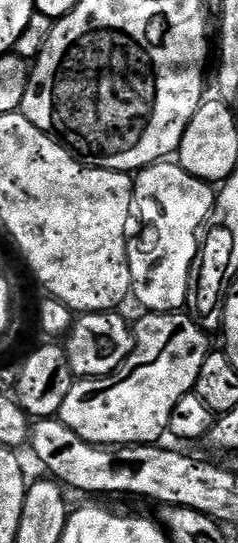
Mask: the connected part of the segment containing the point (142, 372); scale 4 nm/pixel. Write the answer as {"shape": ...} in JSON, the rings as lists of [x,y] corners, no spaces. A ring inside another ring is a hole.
{"shape":[[[147,312],[139,321],[134,321],[135,348],[129,358],[117,371],[108,376],[98,376],[92,380],[76,379],[75,384],[61,402],[58,420],[73,434],[81,434],[85,442],[104,446],[121,444],[153,444],[162,441],[169,426],[169,418],[173,414],[173,406],[181,402],[181,398],[192,395],[197,382],[197,374],[201,374],[201,366],[205,366],[205,358],[209,351],[208,333],[199,327],[196,317],[182,312]]]}

